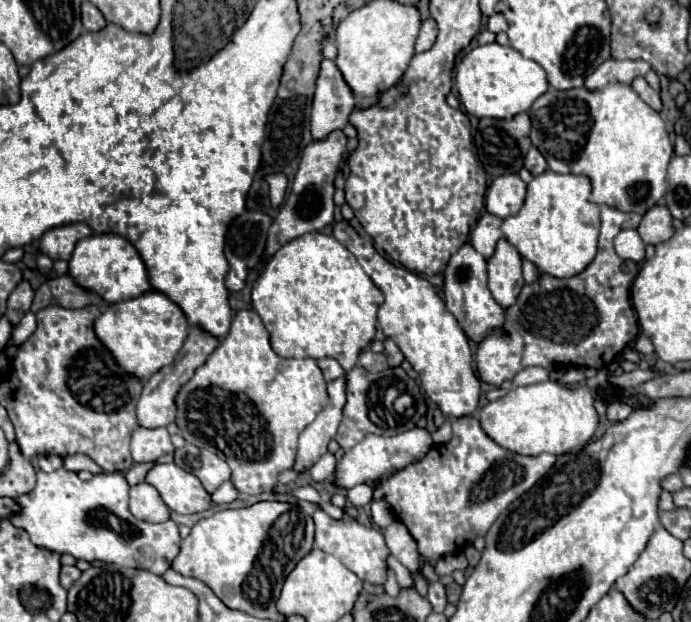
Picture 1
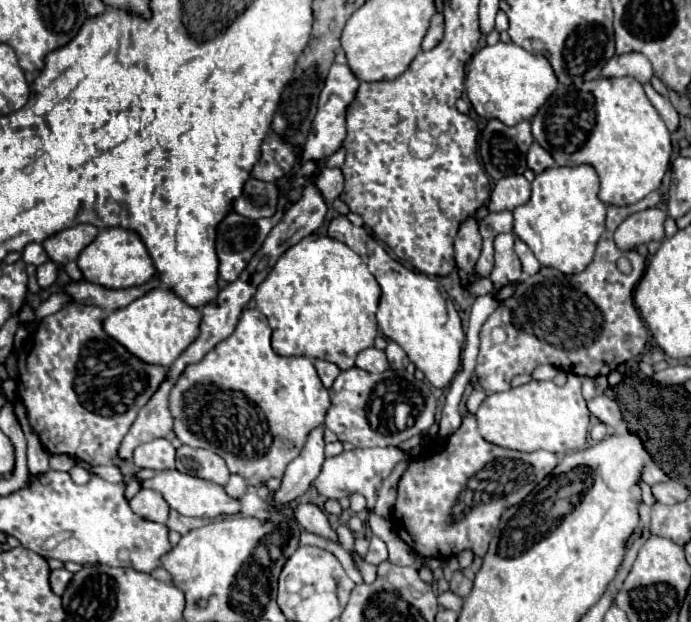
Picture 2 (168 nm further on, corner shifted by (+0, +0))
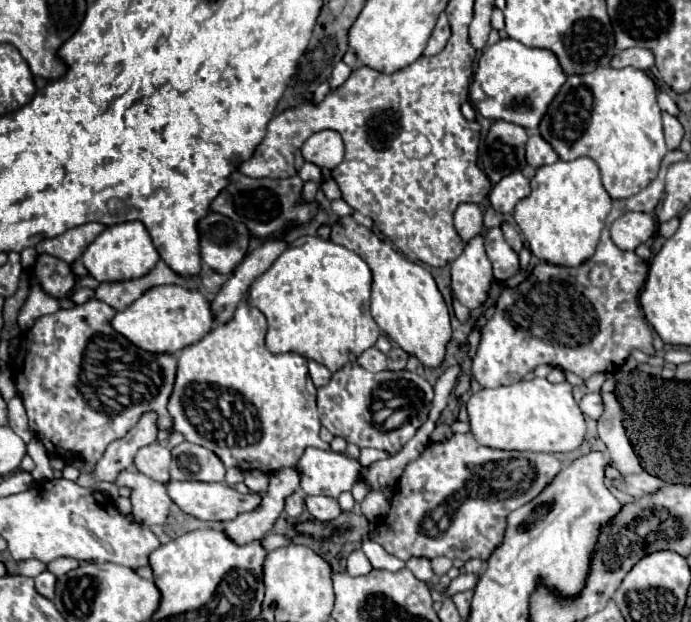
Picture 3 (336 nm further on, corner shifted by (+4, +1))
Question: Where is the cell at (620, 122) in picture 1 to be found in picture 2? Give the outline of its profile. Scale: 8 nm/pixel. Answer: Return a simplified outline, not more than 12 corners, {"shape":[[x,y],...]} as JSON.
{"shape":[[642,84],[558,86],[532,136],[600,200],[658,190],[672,140]]}

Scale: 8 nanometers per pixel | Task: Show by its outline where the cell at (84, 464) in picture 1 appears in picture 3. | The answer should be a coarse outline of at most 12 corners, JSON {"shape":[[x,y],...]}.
{"shape":[[122,471],[116,485],[132,489],[132,515],[162,525],[172,501],[162,483]]}

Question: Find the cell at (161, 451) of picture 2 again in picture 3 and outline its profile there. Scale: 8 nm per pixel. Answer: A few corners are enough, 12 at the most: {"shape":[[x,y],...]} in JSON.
{"shape":[[160,443],[140,447],[138,471],[160,483],[170,481],[170,449]]}

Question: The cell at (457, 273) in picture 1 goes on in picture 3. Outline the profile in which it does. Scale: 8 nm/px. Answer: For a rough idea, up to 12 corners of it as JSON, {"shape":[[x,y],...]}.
{"shape":[[460,203],[454,227],[464,243],[482,231],[478,205]]}

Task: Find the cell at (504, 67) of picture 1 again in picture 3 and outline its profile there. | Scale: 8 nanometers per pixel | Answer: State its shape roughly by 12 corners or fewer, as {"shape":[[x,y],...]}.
{"shape":[[484,47],[468,101],[536,131],[564,85],[554,53]]}

